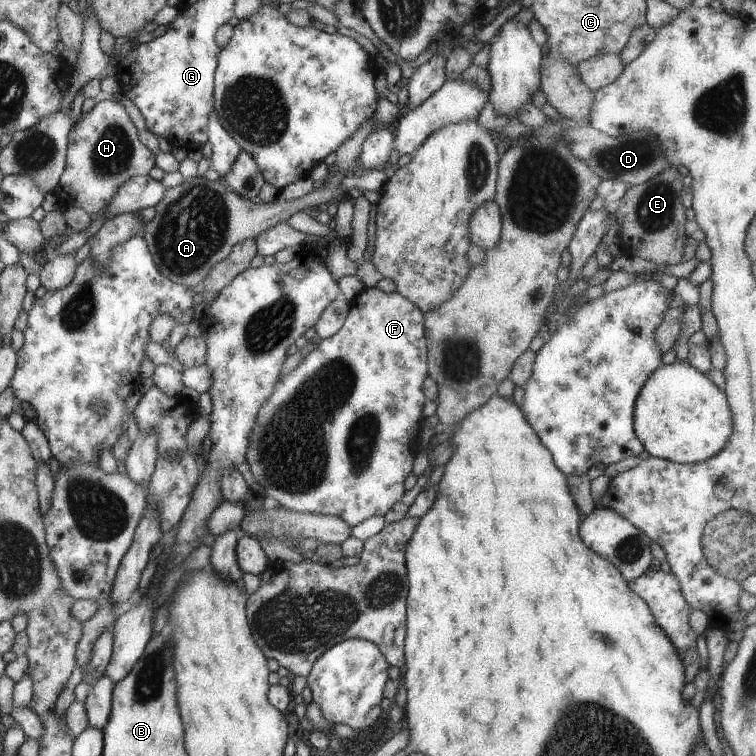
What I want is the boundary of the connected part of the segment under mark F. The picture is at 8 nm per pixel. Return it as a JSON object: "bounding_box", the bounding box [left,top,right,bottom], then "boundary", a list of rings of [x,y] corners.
{"bounding_box":[244,286,427,529],"boundary":[[[375,286],[366,287],[360,294],[357,294],[351,302],[341,329],[331,337],[321,339],[315,350],[311,350],[307,356],[304,356],[303,360],[291,372],[287,372],[281,380],[278,379],[271,395],[258,409],[251,431],[247,436],[247,449],[244,455],[244,468],[251,471],[254,479],[253,488],[258,495],[261,498],[269,497],[275,500],[283,509],[299,513],[335,516],[349,529],[367,518],[383,517],[387,510],[402,497],[404,480],[412,470],[412,463],[418,451],[417,440],[419,440],[423,422],[421,408],[425,402],[423,392],[421,392],[421,382],[427,377],[425,374],[426,345],[423,313],[409,300],[397,292],[381,292]]]}

